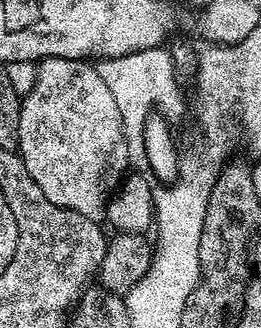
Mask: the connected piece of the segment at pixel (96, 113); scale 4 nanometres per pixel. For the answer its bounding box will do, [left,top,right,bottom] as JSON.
[17,59,129,220]

